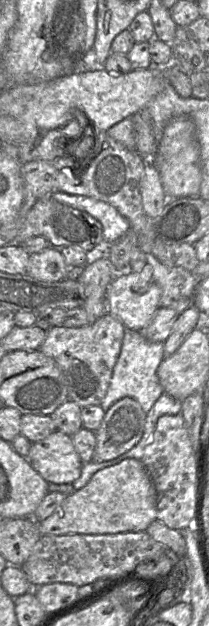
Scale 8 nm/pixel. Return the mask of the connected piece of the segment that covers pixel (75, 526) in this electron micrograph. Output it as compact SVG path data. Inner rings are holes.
M126 459L95 473L85 487L67 496L50 517L38 523L38 527L42 536L117 534L144 532L156 519L154 484L140 460Z

